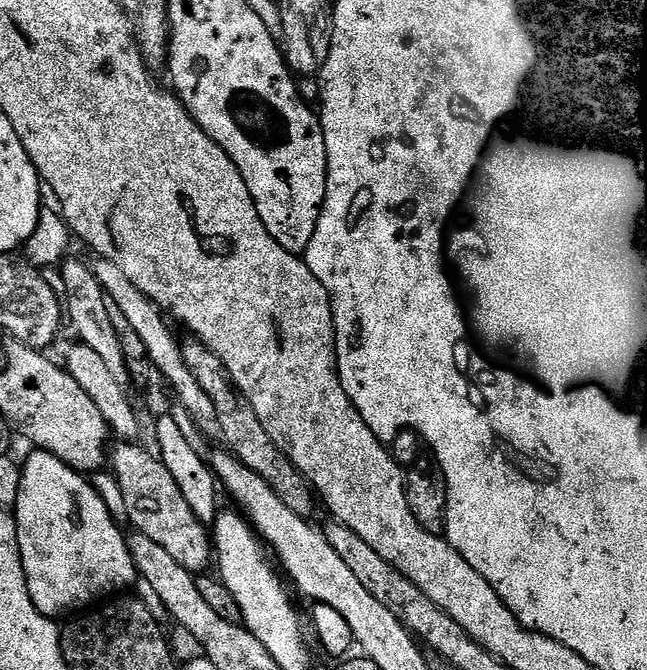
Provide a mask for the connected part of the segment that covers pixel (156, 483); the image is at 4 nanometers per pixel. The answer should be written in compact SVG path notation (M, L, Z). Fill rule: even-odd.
M120 442L110 452L110 468L116 471L116 484L120 487L120 496L124 499L124 508L128 511L128 520L135 531L146 534L178 566L188 572L200 574L210 564L210 549L213 547L209 529L195 517L185 495L174 482L173 475L167 470L155 451L147 452L136 442Z

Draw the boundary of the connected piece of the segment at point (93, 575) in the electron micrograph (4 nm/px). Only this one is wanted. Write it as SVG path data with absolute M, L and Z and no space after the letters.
M39 450L29 453L29 456L22 460L20 489L14 515L18 530L18 550L22 554L22 570L26 574L30 598L37 610L44 616L60 618L63 612L75 613L95 605L95 600L100 595L111 597L113 594L123 593L120 591L130 587L132 583L133 587L137 583L138 573L128 549L128 536L116 525L107 502L96 493L95 486L88 481L91 479L83 472L75 472L54 454Z

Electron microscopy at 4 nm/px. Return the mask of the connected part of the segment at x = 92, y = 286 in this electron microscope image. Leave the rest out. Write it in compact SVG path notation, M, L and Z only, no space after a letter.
M65 259L59 265L62 274L62 283L65 284L62 304L66 309L66 320L72 323L72 328L77 332L79 343L90 346L97 351L100 357L106 361L106 366L118 378L118 382L127 385L130 380L130 373L126 362L122 358L122 342L114 330L114 322L110 322L110 313L106 311L106 296L98 278L94 278L91 263L83 264L80 260Z

